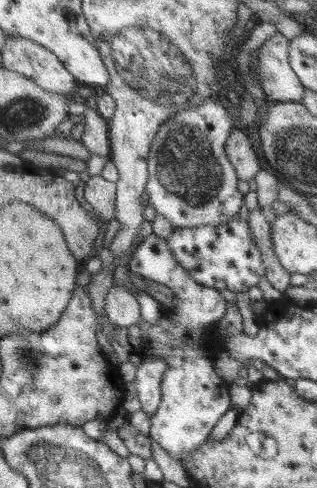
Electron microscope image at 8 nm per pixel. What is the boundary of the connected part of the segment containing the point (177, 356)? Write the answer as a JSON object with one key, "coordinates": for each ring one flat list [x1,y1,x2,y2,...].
{"coordinates":[[154,233,137,245,127,266,144,279,168,286,175,296,175,309,163,306,155,325,142,318,137,322,142,348,138,355,142,362,163,359,168,363,168,370,162,378,161,402,150,417,150,437,183,465,183,460,188,459,197,446,206,443,218,420,232,407,230,384,216,374,212,366,213,355,210,354,214,350,213,342,218,339,213,334,213,322,222,322,227,301,215,288,196,282,175,259,166,240]]}

